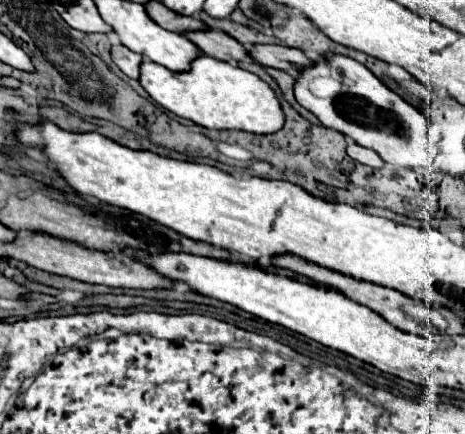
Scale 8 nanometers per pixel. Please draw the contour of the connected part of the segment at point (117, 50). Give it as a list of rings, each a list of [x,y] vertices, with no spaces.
[[[113,44],[111,46],[111,58],[113,62],[121,68],[121,72],[125,72],[129,78],[139,78],[139,64],[143,60],[141,54],[131,52],[127,46],[123,44]]]

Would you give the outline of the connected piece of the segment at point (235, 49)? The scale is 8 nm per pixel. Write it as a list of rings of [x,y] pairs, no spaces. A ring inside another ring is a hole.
[[[201,30],[185,34],[197,48],[201,48],[207,56],[223,60],[223,62],[243,62],[249,60],[247,48],[237,42],[233,36],[219,30]]]

